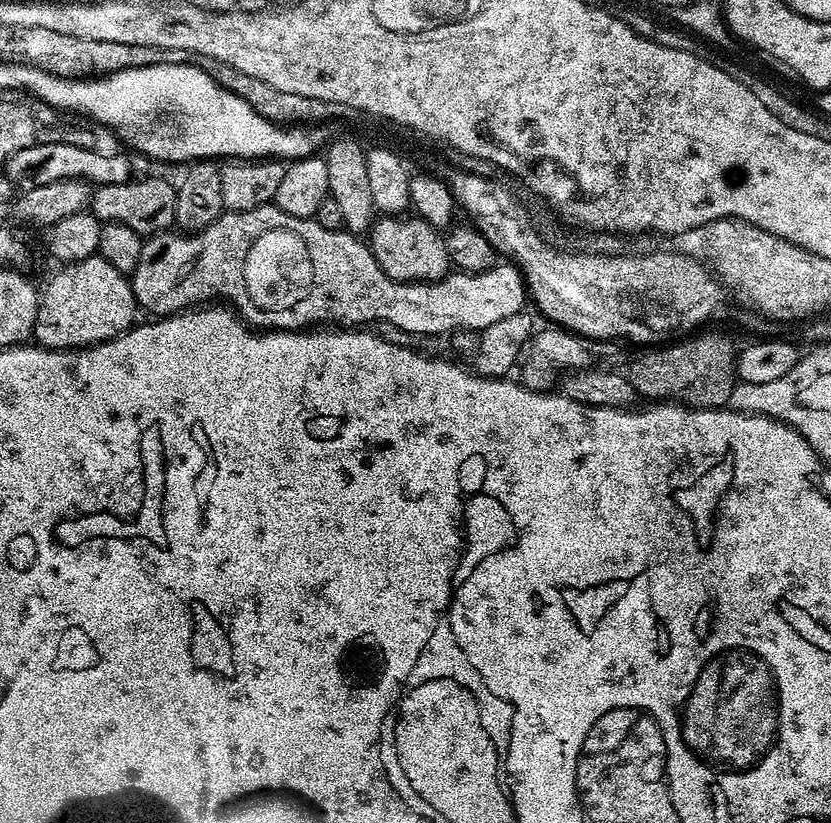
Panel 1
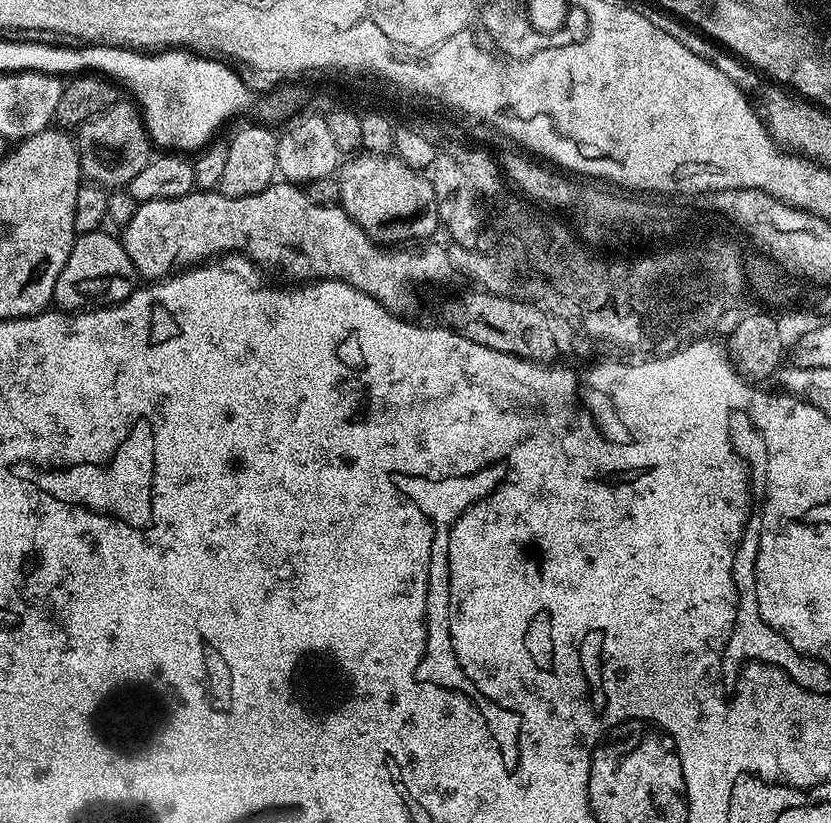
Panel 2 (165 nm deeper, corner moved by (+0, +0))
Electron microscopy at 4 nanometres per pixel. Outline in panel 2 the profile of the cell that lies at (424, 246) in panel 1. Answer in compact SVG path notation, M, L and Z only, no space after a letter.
M365 151L363 154L353 155L343 161L338 172L338 179L340 181L339 207L344 209L344 213L350 219L358 222L358 226L362 226L362 230L371 240L377 242L420 242L425 238L435 237L432 235L435 234L436 228L438 232L441 227L438 202L431 179L421 169L406 166L406 162L402 162L395 154L377 154Z

